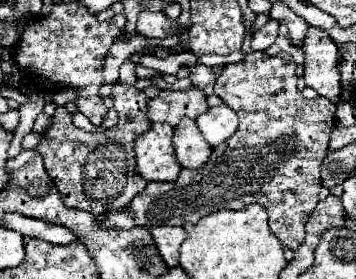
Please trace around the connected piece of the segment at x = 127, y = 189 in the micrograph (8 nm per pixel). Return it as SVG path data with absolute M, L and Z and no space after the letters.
M119 82L113 84L111 98L119 116L119 122L113 128L85 132L71 122L73 114L65 106L57 106L51 126L45 130L37 146L45 160L45 170L59 188L65 206L79 208L95 216L127 206L147 184L147 180L137 174L133 142L151 126L147 118L149 98L143 90L123 86Z

